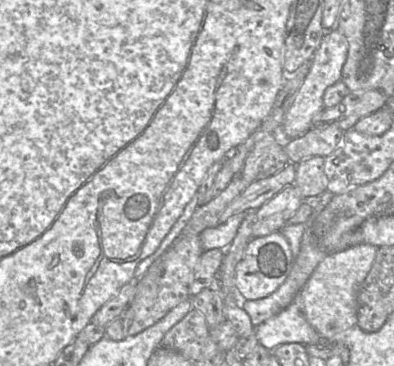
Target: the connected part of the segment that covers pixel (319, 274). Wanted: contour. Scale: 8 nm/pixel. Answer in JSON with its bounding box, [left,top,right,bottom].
[300,243,378,340]

